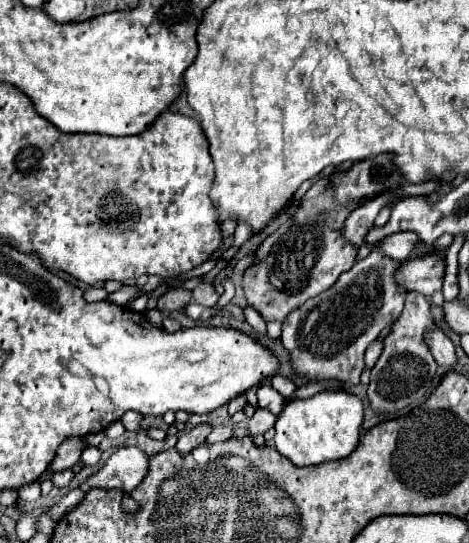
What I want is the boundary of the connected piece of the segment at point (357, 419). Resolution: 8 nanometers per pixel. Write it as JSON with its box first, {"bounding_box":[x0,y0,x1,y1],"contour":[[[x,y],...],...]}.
{"bounding_box":[275,389,363,467],"contour":[[[325,389],[309,399],[291,399],[275,421],[275,447],[295,467],[337,461],[355,451],[363,421],[363,403],[343,389]]]}

